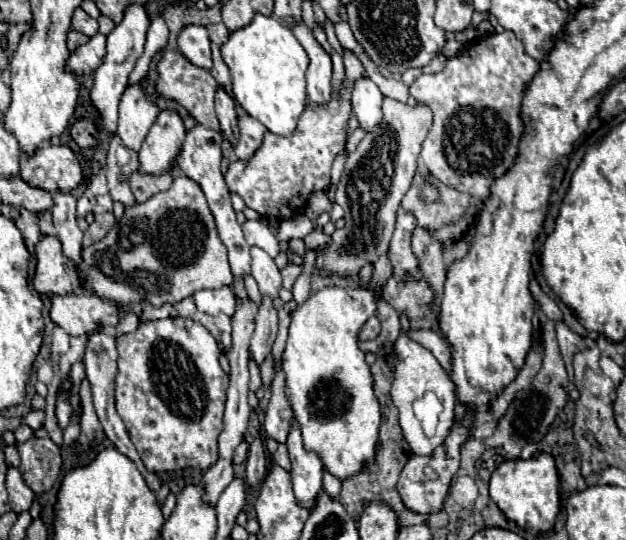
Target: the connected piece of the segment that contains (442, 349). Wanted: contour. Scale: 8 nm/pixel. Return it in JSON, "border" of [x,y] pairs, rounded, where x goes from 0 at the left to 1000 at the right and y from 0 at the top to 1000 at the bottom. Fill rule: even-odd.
{"border":[[[652,611],[652,626],[658,626],[661,633],[668,633],[674,641],[681,641],[696,659],[703,678],[709,685],[716,685],[716,633],[709,633],[709,626],[703,626],[703,615]]]}

